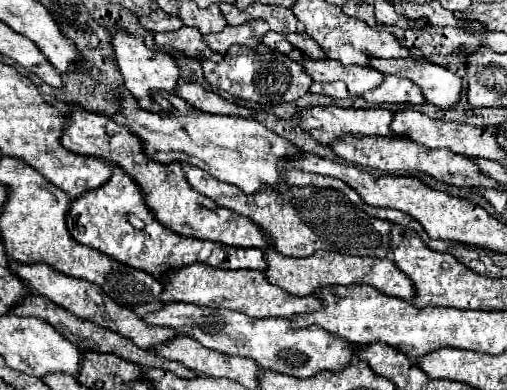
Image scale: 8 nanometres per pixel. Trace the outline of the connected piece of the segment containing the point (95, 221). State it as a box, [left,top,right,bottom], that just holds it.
[67,167,265,279]

